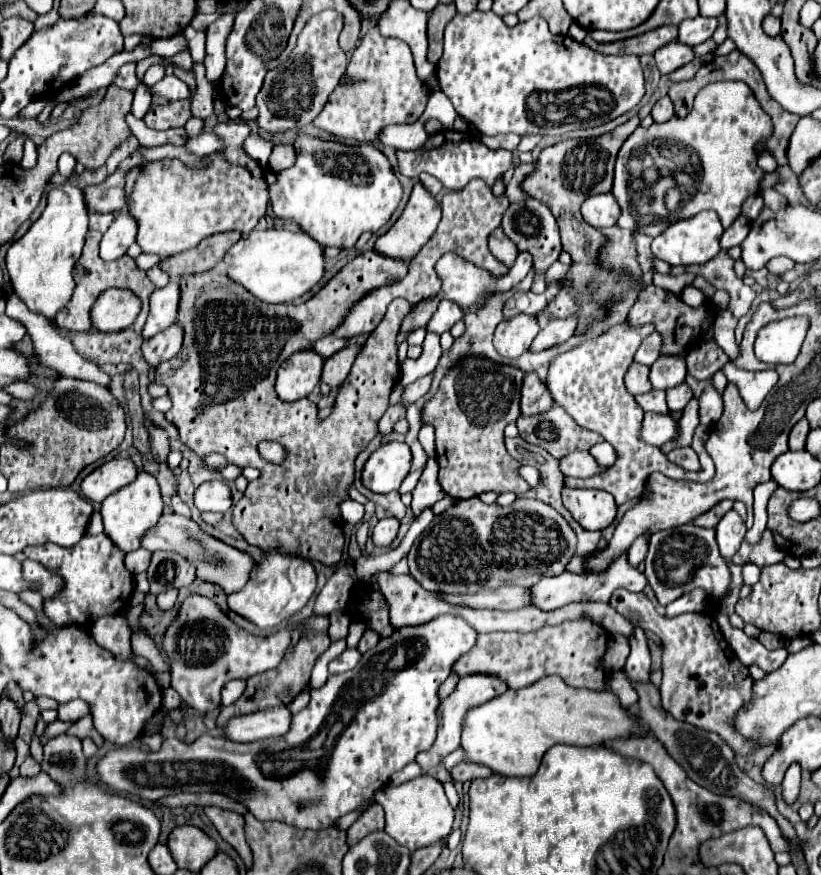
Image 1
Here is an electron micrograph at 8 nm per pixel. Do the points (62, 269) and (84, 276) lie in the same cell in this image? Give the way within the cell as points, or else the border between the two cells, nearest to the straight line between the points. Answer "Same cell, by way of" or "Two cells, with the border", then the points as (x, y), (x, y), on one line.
Two cells, with the border (52, 322), (56, 314), (59, 314), (71, 300), (75, 288), (73, 271), (82, 255), (85, 237), (89, 230)

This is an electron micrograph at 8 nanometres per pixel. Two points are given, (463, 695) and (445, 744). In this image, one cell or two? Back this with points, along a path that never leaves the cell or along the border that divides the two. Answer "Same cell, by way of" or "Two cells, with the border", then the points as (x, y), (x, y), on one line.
Same cell, by way of (447, 745)

